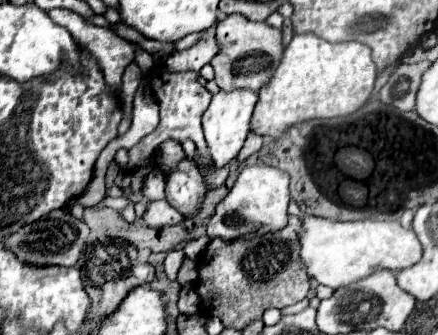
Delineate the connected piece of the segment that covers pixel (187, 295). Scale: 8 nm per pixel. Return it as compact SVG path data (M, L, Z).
M182 288L180 290L180 298L178 298L178 308L182 314L196 314L200 312L198 308L200 300L198 300L198 294L194 294L192 288Z

